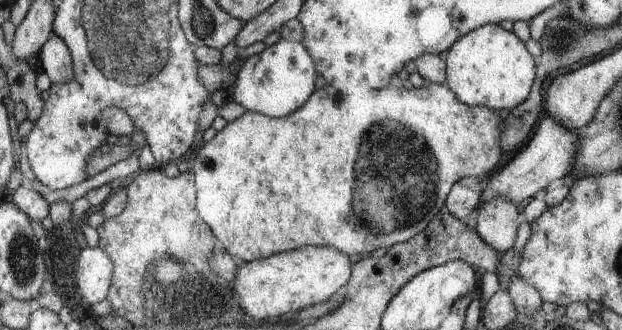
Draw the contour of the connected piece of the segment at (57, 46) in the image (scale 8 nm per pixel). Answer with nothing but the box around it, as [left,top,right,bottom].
[35,34,74,84]

